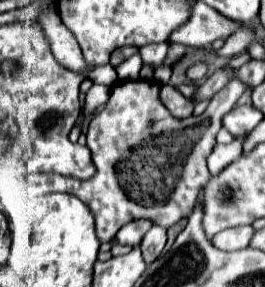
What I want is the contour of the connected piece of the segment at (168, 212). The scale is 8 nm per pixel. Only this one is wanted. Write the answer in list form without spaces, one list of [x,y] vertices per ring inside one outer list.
[[[232,79],[220,93],[216,93],[202,115],[190,115],[186,119],[176,119],[160,101],[160,83],[158,81],[118,81],[110,89],[110,99],[104,109],[96,111],[88,125],[88,147],[92,151],[92,161],[96,165],[96,175],[88,181],[78,179],[58,179],[50,173],[36,173],[34,185],[38,193],[66,191],[80,197],[88,207],[96,209],[96,235],[100,243],[114,241],[118,229],[126,221],[150,219],[164,229],[178,223],[182,217],[192,213],[200,189],[210,179],[206,159],[216,145],[216,133],[222,129],[222,117],[234,107],[238,97],[246,91],[246,85],[238,79]]]

